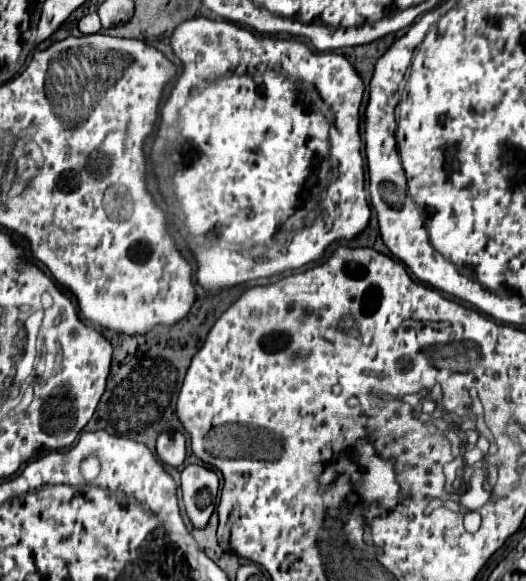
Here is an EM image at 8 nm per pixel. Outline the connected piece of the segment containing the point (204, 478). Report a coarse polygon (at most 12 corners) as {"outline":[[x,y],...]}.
{"outline":[[187,464],[181,492],[193,526],[203,528],[219,492],[215,470]]}

